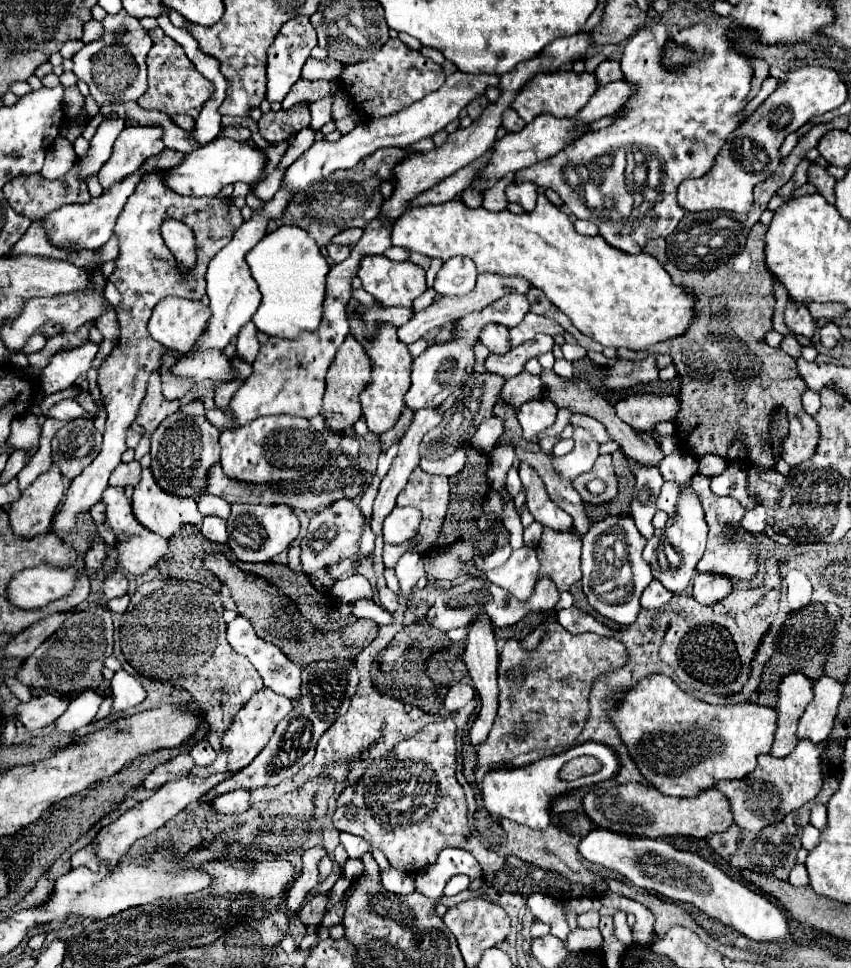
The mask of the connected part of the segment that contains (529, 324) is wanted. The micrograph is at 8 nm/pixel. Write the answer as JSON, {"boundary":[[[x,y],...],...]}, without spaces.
{"boundary":[[[528,312],[526,318],[518,326],[510,328],[508,332],[510,332],[510,348],[516,348],[516,346],[524,344],[526,340],[532,340],[538,332],[546,332],[546,334],[556,336],[556,334],[564,334],[566,330],[558,322],[554,322],[550,318],[536,316],[536,314]]]}

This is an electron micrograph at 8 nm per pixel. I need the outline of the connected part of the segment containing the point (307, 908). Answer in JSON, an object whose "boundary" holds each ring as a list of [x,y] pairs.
{"boundary":[[[314,894],[314,896],[310,896],[304,902],[304,906],[300,908],[300,912],[298,912],[300,922],[306,924],[306,926],[320,924],[320,920],[322,920],[322,916],[326,912],[326,902],[328,902],[326,894]]]}

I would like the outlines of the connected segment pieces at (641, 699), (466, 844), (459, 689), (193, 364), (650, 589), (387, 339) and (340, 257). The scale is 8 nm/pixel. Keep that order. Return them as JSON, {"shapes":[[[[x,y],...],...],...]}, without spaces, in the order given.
{"shapes":[[[[650,674],[638,680],[632,688],[622,692],[620,698],[606,700],[606,716],[620,732],[624,746],[632,762],[638,766],[642,776],[650,786],[660,790],[666,796],[694,796],[700,790],[712,788],[714,780],[732,780],[744,778],[756,768],[756,758],[760,754],[770,752],[774,740],[776,714],[774,708],[760,704],[730,704],[730,706],[714,706],[696,696],[684,692],[676,686],[676,682],[664,674]]],[[[448,718],[426,724],[412,738],[396,744],[384,758],[370,764],[358,784],[348,786],[336,800],[332,826],[340,832],[362,836],[372,848],[382,850],[392,868],[420,872],[432,866],[444,848],[466,848],[480,860],[484,880],[504,866],[504,858],[484,848],[470,834],[464,790],[456,780],[456,724]]],[[[458,684],[458,686],[450,686],[448,694],[444,698],[444,708],[446,712],[454,712],[462,706],[466,706],[470,700],[474,698],[474,690],[468,684]]],[[[224,352],[194,354],[194,356],[188,356],[188,358],[182,358],[182,360],[176,362],[172,372],[176,376],[192,378],[196,384],[202,382],[204,378],[212,378],[212,380],[218,380],[218,382],[224,382],[224,380],[232,378],[230,358],[226,358]]],[[[654,580],[646,586],[646,590],[642,592],[640,604],[642,608],[662,608],[664,604],[668,604],[672,598],[672,592],[668,592],[660,580]]],[[[360,310],[350,312],[348,322],[350,322],[350,332],[354,334],[354,338],[358,342],[362,342],[362,346],[364,346],[368,358],[370,358],[370,368],[372,368],[372,380],[370,380],[370,384],[366,384],[366,388],[360,394],[362,416],[368,424],[368,430],[380,436],[386,430],[390,430],[402,414],[404,394],[410,388],[410,362],[412,362],[412,356],[406,348],[406,344],[398,340],[398,328],[394,324],[382,322],[382,324],[374,326],[372,336],[366,338],[364,336],[364,318],[362,318]]],[[[330,244],[328,246],[328,256],[334,262],[344,262],[350,256],[350,246],[340,246],[340,244]]]]}

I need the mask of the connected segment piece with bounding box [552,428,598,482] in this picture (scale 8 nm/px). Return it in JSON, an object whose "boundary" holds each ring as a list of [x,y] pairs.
{"boundary":[[[574,428],[574,450],[566,456],[554,456],[552,466],[558,478],[574,482],[580,474],[588,472],[596,458],[598,458],[598,444],[592,440],[592,436],[584,428]]]}

